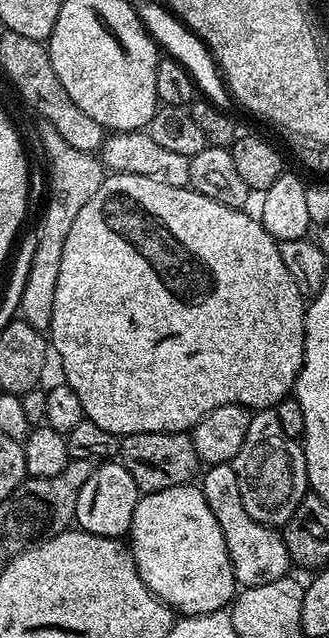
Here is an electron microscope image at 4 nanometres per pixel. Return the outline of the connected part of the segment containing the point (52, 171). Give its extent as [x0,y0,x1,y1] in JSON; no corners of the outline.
[19,123,107,330]

